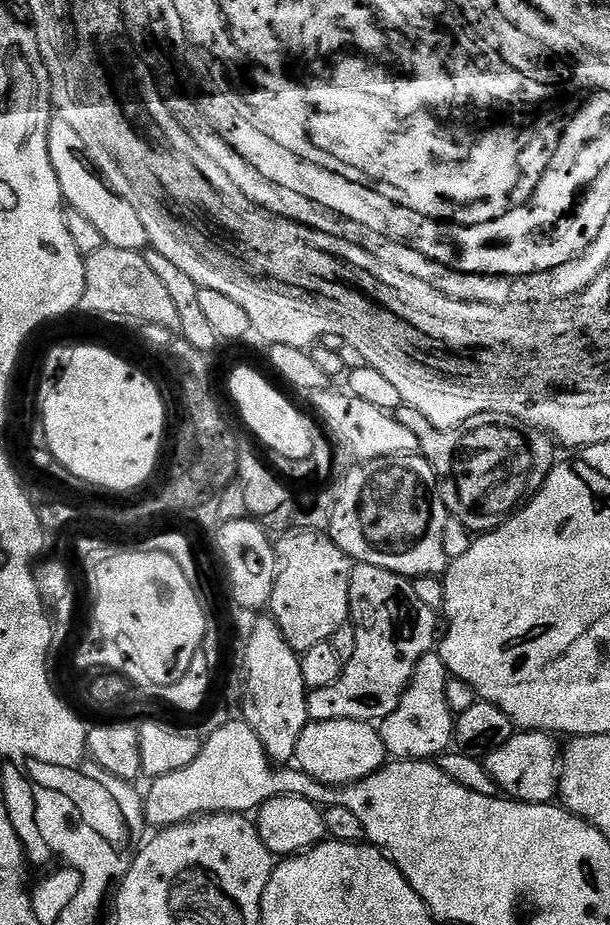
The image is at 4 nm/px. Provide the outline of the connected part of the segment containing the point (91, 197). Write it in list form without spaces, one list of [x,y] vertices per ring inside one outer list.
[[[59,122],[53,123],[48,130],[48,158],[60,187],[63,203],[68,204],[74,211],[80,212],[84,220],[89,220],[96,227],[103,243],[110,248],[125,248],[128,252],[143,249],[149,243],[148,235],[139,224],[139,217],[132,208],[120,202],[93,170],[78,155],[78,141],[74,130]]]

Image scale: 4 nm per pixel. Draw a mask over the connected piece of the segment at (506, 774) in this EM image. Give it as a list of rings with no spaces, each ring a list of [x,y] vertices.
[[[517,731],[500,748],[487,753],[486,769],[491,783],[501,788],[505,797],[518,800],[521,804],[551,804],[557,799],[562,771],[562,744],[551,732]]]

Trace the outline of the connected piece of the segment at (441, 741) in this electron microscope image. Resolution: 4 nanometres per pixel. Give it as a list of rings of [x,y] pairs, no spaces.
[[[427,652],[418,662],[410,678],[400,704],[386,719],[379,721],[378,731],[384,751],[389,757],[402,760],[428,760],[436,758],[454,744],[454,713],[447,702],[449,675],[442,658],[435,652]]]

